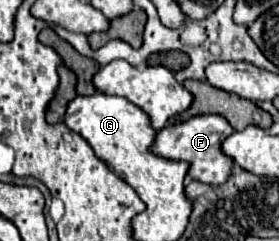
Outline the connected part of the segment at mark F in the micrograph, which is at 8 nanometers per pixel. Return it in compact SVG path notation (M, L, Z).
M193 116L187 122L181 124L173 124L173 126L165 126L161 130L157 130L157 136L153 140L153 152L161 158L167 160L185 160L189 162L189 172L187 176L191 180L203 182L203 184L223 184L233 168L231 158L227 158L221 152L221 142L233 134L233 128L229 126L229 122L223 116Z

